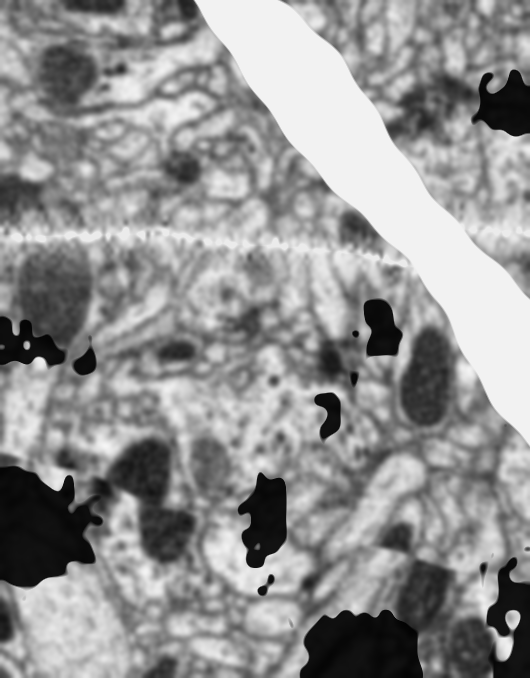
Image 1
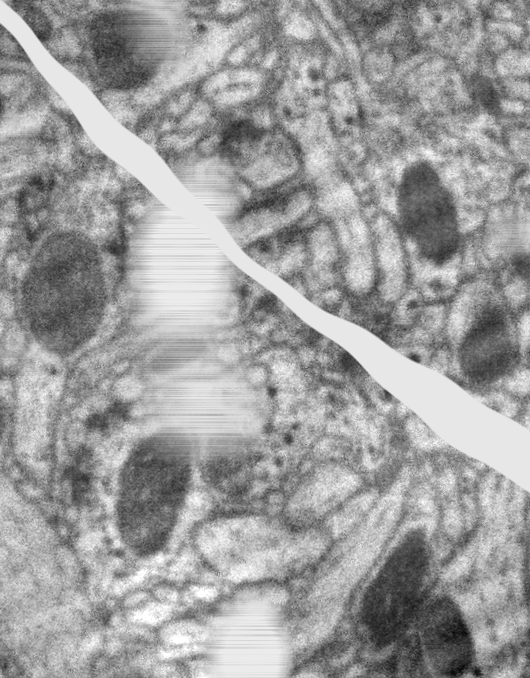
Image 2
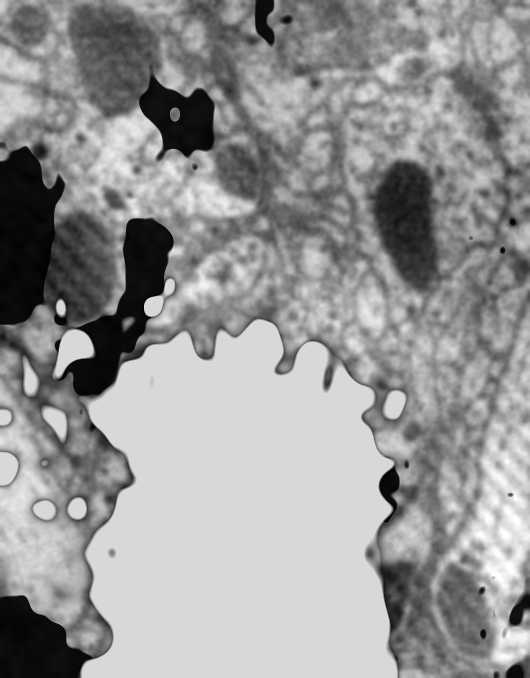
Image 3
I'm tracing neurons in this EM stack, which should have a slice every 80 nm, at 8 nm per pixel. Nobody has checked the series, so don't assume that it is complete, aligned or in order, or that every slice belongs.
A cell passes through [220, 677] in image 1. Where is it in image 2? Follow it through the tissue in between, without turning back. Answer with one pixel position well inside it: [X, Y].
[203, 672]

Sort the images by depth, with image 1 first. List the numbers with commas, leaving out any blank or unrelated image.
1, 2, 3

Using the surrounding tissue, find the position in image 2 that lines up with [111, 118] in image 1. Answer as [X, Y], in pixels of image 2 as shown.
[172, 92]

